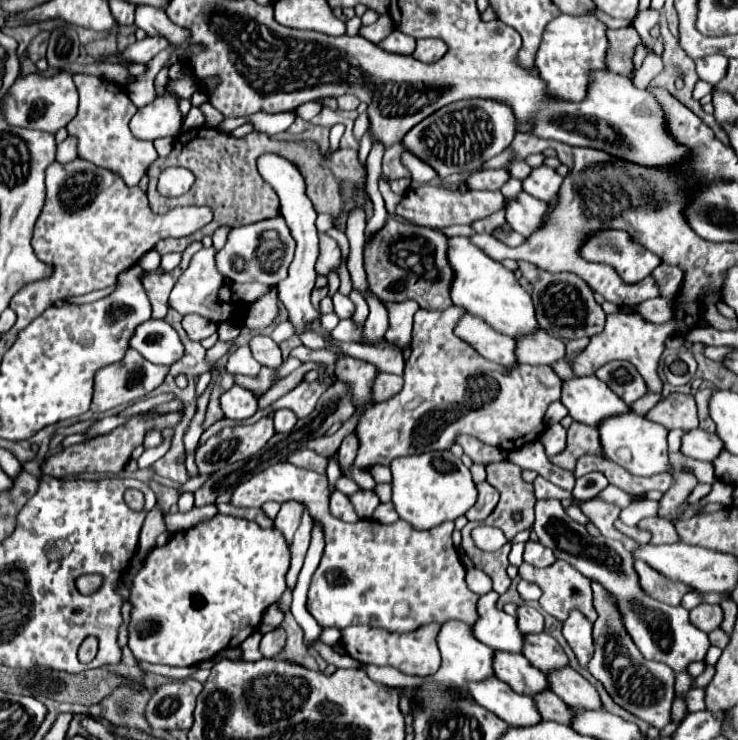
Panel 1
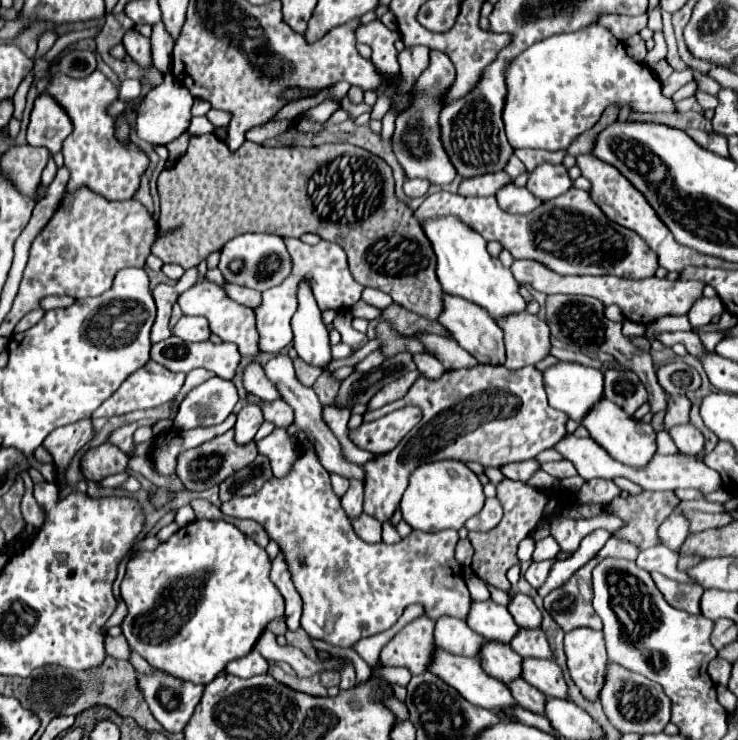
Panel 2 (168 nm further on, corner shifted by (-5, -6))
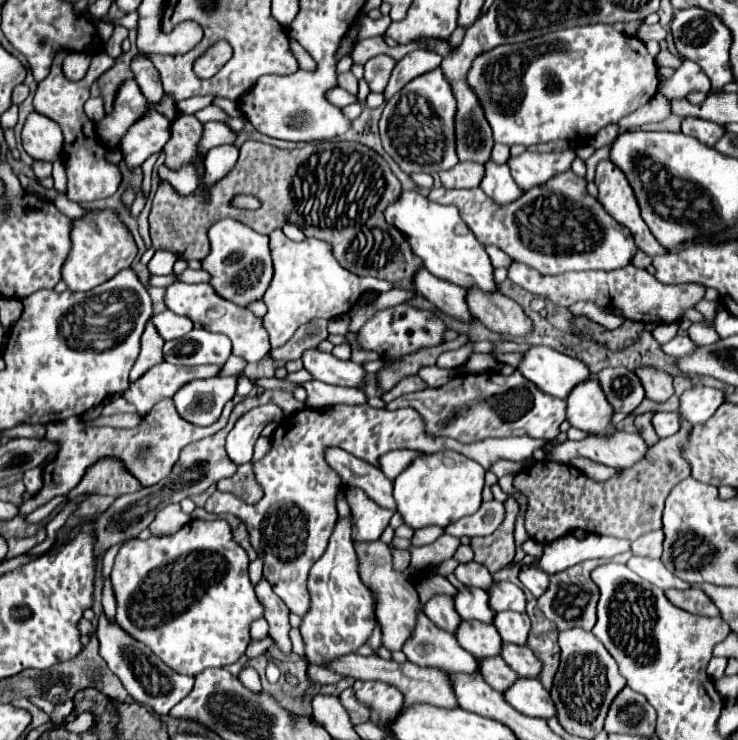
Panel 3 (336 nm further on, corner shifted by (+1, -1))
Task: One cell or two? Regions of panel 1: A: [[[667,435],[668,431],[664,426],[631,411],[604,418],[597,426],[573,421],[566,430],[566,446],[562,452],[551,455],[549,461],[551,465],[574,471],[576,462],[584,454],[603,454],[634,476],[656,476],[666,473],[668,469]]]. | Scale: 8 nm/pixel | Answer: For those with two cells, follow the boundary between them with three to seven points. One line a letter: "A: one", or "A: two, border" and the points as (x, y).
A: two, border (596, 426), (599, 440), (601, 453)

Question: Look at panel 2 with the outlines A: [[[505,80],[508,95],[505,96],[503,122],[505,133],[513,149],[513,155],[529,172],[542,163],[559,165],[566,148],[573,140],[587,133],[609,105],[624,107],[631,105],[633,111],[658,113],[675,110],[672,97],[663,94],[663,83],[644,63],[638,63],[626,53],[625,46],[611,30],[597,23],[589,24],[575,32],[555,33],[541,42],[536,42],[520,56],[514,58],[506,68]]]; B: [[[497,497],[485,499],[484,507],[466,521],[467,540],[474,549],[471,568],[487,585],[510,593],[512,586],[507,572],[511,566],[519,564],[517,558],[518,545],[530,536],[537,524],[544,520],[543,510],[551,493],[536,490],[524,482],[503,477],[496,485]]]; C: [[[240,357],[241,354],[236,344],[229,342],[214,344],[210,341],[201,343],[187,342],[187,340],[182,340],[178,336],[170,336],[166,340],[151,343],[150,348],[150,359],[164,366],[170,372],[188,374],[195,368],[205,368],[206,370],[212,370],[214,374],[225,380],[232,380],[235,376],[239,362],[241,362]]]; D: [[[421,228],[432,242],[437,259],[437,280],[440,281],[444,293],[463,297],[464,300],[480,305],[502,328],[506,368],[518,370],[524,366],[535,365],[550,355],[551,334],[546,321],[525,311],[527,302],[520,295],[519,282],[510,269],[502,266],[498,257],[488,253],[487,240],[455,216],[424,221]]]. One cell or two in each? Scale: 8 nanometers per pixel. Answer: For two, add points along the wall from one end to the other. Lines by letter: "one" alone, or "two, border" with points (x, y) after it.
A: two, border (515, 149), (529, 147), (551, 150), (562, 149), (564, 151)
B: two, border (497, 497), (503, 511), (499, 522), (487, 531), (469, 531)
C: one
D: two, border (525, 311), (503, 315), (496, 320)

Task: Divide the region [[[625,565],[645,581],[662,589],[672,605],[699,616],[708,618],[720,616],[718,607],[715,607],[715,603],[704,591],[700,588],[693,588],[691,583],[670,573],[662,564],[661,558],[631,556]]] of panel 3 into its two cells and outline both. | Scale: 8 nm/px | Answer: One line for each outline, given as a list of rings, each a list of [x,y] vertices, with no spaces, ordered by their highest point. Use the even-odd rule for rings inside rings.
[[[631,556],[625,565],[631,569],[636,575],[642,577],[645,581],[652,583],[656,587],[666,592],[671,589],[687,590],[692,588],[691,583],[687,583],[682,579],[670,573],[661,558],[652,559],[640,556]]]
[[[692,587],[687,590],[671,589],[666,591],[665,594],[672,605],[676,605],[676,607],[688,611],[688,613],[708,618],[720,616],[718,607],[715,607],[712,599],[700,588]]]

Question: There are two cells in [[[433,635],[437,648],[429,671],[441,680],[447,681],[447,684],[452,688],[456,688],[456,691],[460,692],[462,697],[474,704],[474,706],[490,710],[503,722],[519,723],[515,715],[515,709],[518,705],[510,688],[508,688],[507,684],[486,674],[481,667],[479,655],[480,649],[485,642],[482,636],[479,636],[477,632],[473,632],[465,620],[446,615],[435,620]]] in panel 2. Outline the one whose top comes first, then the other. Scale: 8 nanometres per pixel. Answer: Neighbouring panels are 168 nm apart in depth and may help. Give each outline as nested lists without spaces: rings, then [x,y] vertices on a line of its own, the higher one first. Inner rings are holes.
[[[446,615],[435,620],[433,635],[436,647],[456,656],[469,658],[479,659],[480,649],[485,642],[482,636],[469,628],[465,620]]]
[[[437,647],[429,671],[441,680],[447,681],[447,684],[452,686],[452,688],[456,688],[456,691],[460,692],[462,697],[474,704],[474,706],[490,710],[503,722],[519,723],[515,715],[515,709],[518,705],[516,700],[514,700],[514,696],[512,696],[510,688],[508,688],[507,684],[486,674],[481,667],[479,659],[456,656]]]

